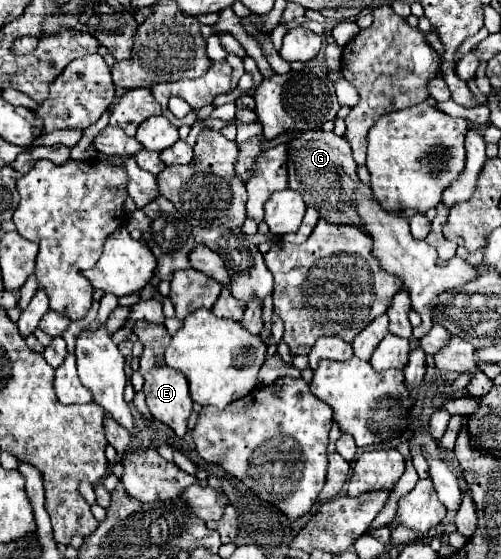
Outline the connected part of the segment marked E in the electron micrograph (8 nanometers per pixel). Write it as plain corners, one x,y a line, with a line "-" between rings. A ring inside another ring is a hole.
138,321
134,333
144,343
144,353
142,353
139,361
139,372
144,377
146,405
148,405
154,419
166,423
168,427
174,429
176,435
184,437
186,431
188,431
186,423
188,423
188,417
192,413
192,399
190,399
190,393
188,393
186,377
180,375
178,371
170,369
164,363
164,351
170,345
170,333
166,331
164,325
156,325
156,323
148,323
148,321

